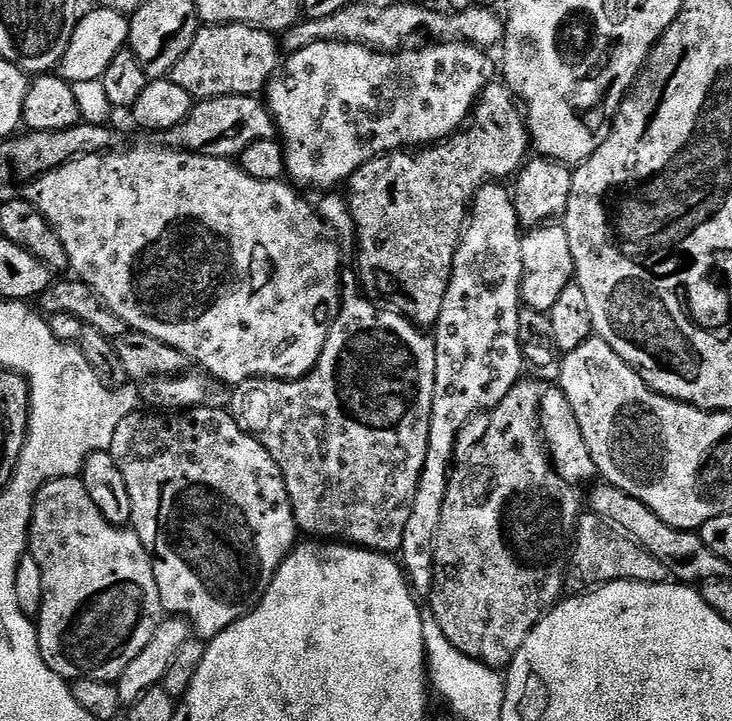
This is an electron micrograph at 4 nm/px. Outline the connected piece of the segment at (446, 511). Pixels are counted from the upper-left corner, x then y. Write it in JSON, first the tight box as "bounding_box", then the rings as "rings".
{"bounding_box":[430,378,582,670],"rings":[[[521,378],[510,390],[510,394],[506,394],[506,398],[502,398],[502,402],[498,402],[498,406],[491,409],[490,430],[486,430],[482,442],[478,442],[478,446],[474,446],[474,450],[470,450],[461,459],[464,461],[461,464],[459,461],[449,475],[446,502],[442,502],[442,522],[438,526],[438,538],[434,550],[434,582],[430,597],[430,603],[432,603],[430,614],[436,619],[438,626],[442,626],[442,634],[446,634],[446,638],[450,638],[450,642],[454,642],[454,646],[458,646],[462,654],[497,670],[507,669],[512,659],[518,654],[518,650],[522,650],[522,642],[526,642],[530,630],[534,630],[539,620],[565,595],[564,579],[567,578],[568,572],[570,576],[570,553],[574,548],[576,527],[582,515],[580,496],[576,493],[579,491],[558,475],[552,464],[552,457],[548,455],[544,437],[540,431],[541,393],[541,385],[536,385],[528,378]]]}

